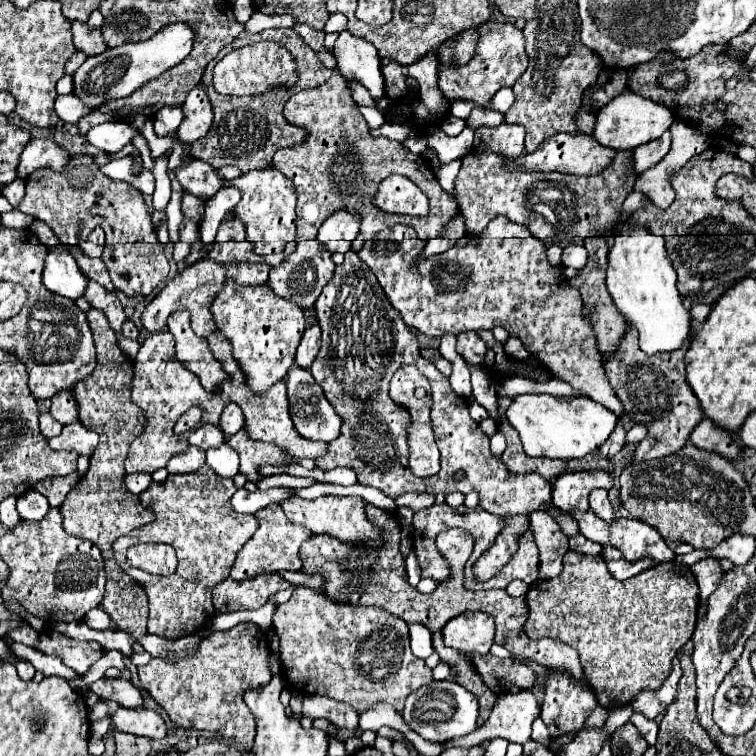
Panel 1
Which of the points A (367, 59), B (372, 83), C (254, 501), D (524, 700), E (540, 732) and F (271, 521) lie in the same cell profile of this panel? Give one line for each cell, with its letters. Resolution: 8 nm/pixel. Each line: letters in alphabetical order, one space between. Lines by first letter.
A B
C
D
E
F

